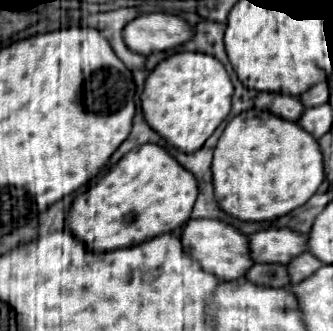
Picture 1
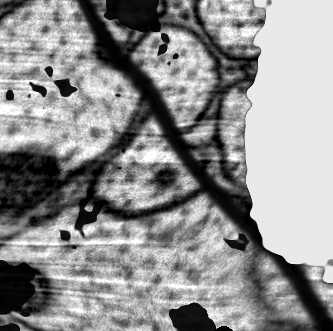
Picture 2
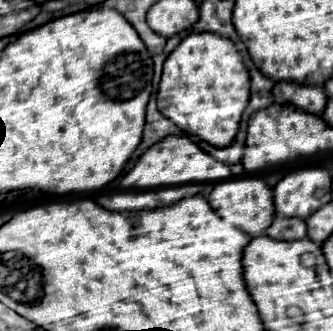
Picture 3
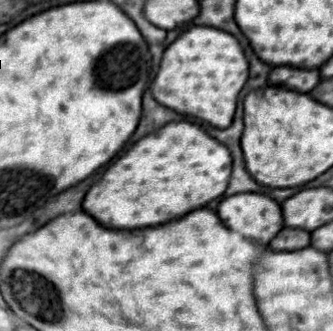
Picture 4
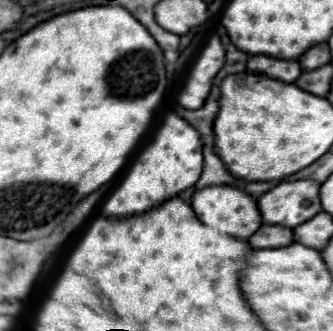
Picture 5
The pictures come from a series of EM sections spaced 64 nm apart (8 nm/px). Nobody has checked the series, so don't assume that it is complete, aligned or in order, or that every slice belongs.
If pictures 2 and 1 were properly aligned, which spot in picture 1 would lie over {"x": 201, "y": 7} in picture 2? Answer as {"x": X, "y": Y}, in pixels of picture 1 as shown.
{"x": 227, "y": 37}

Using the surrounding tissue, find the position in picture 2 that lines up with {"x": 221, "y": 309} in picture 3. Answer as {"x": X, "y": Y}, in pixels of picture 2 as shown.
{"x": 228, "y": 313}

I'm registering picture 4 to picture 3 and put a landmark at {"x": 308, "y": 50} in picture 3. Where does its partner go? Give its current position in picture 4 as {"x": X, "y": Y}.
{"x": 310, "y": 39}

